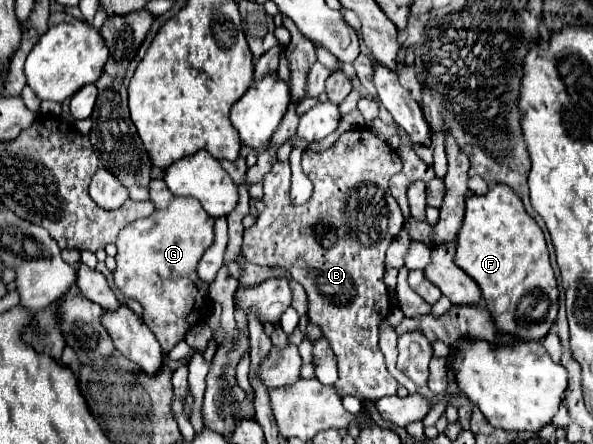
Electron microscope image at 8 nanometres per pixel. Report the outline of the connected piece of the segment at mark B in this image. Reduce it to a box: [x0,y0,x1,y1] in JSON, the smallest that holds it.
[243,129,403,401]

